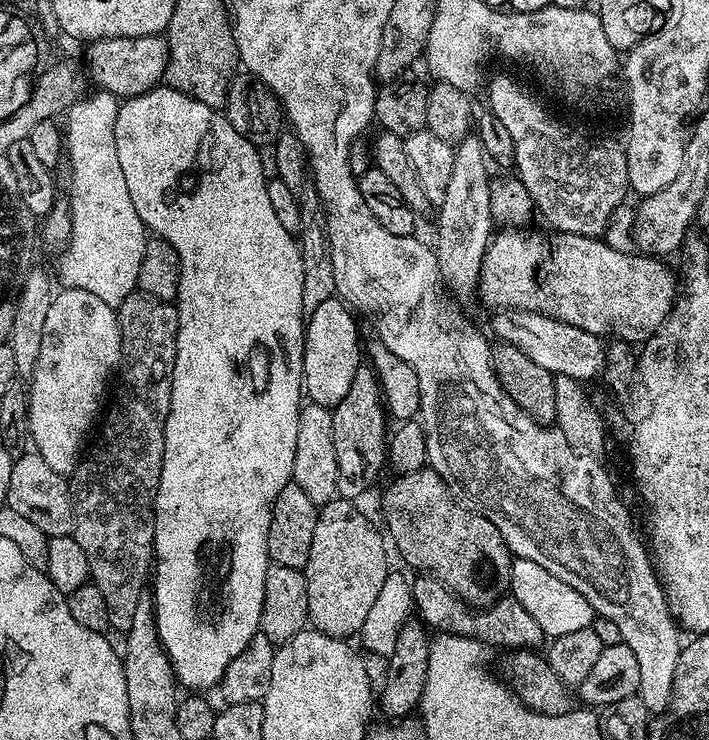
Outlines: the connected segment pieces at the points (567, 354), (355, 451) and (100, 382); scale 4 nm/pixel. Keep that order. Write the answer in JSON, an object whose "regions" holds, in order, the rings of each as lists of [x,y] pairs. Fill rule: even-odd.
{"regions":[[[[502,308],[495,313],[492,320],[491,335],[499,343],[518,346],[522,354],[542,366],[542,370],[551,372],[554,377],[565,376],[581,382],[589,382],[604,371],[605,341],[586,330],[578,330],[578,326],[570,326],[570,322],[558,322],[544,314],[527,312],[517,308]]],[[[371,367],[354,370],[354,382],[346,398],[332,409],[334,422],[334,454],[338,458],[337,493],[343,499],[355,501],[376,480],[380,467],[385,467],[390,435],[390,420],[380,395],[380,384]]],[[[64,288],[57,291],[50,302],[50,310],[47,311],[46,324],[42,330],[42,348],[38,354],[37,364],[30,377],[30,387],[28,388],[28,434],[30,444],[34,451],[42,458],[42,462],[50,465],[50,470],[54,470],[59,476],[67,477],[80,463],[82,459],[82,451],[80,447],[84,444],[84,439],[88,436],[88,431],[92,428],[92,423],[97,420],[102,412],[102,404],[100,408],[100,399],[104,396],[104,391],[108,388],[108,375],[113,375],[114,369],[120,363],[120,327],[118,326],[118,318],[116,317],[117,309],[110,307],[106,302],[102,302],[95,294],[90,294],[87,290]]]]}

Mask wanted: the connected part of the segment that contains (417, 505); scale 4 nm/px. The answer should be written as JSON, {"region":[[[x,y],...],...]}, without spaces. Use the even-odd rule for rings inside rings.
{"region":[[[430,466],[413,472],[393,475],[393,480],[384,488],[380,504],[384,507],[384,520],[388,523],[387,535],[396,539],[400,556],[412,568],[431,574],[455,596],[474,608],[486,608],[509,591],[512,583],[513,555],[509,552],[500,531],[480,512],[474,512],[450,491],[444,479]]]}

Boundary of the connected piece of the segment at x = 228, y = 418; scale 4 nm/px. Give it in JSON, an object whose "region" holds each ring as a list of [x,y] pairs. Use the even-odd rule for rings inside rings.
{"region":[[[157,86],[146,94],[125,99],[114,122],[114,150],[118,150],[118,166],[122,166],[122,178],[126,178],[126,190],[130,190],[130,202],[138,210],[145,228],[153,237],[170,242],[180,259],[180,281],[174,301],[178,310],[178,350],[172,379],[170,414],[164,427],[164,461],[162,474],[156,487],[156,529],[154,530],[154,607],[156,629],[162,646],[172,663],[177,685],[184,690],[215,689],[226,674],[226,666],[250,646],[260,632],[263,588],[266,586],[266,570],[269,566],[268,531],[272,517],[272,503],[278,498],[278,490],[292,479],[294,446],[298,446],[298,414],[302,407],[304,386],[304,330],[306,313],[302,306],[302,254],[297,237],[286,231],[282,221],[274,214],[270,198],[266,194],[268,180],[264,176],[264,164],[260,161],[261,149],[248,141],[234,126],[230,126],[223,111],[206,106],[177,88]]]}

